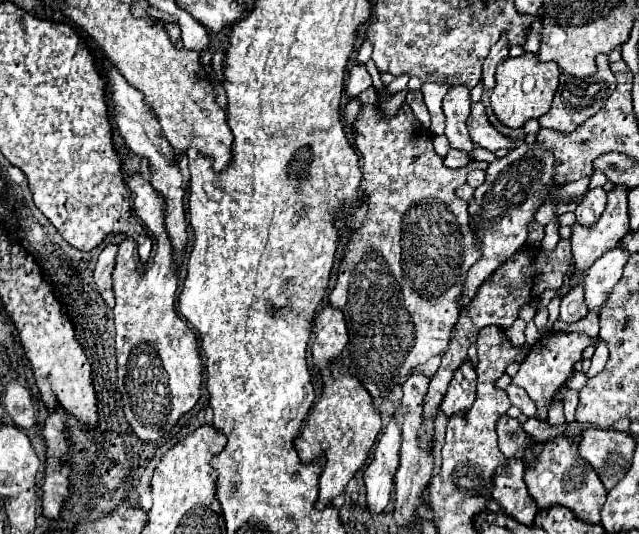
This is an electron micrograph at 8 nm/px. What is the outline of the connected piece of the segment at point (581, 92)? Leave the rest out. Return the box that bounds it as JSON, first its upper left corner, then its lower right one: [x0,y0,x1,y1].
[538,54,616,132]

